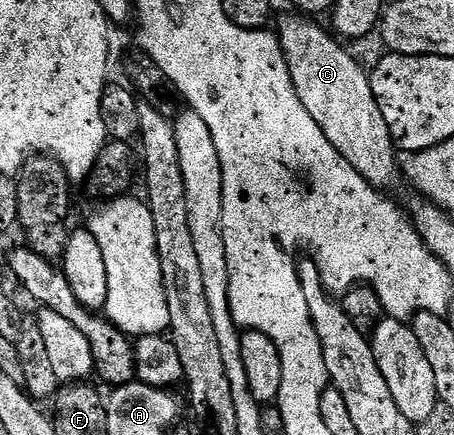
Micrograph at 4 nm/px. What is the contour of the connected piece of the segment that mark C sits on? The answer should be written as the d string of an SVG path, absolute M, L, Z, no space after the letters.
M298 19L302 20L284 21L279 28L276 28L276 35L282 44L282 53L290 71L292 86L300 102L304 102L304 110L312 114L312 122L320 126L324 138L328 138L328 142L332 142L332 146L336 148L336 154L340 154L340 158L344 158L344 162L348 162L348 166L352 166L352 170L356 170L360 178L364 178L373 188L379 190L396 187L398 180L400 181L399 157L396 155L394 139L390 137L390 131L384 122L384 114L380 114L380 106L376 106L367 69L362 69L341 48L343 45L329 31L326 33L320 25L313 24L310 21L313 19Z

